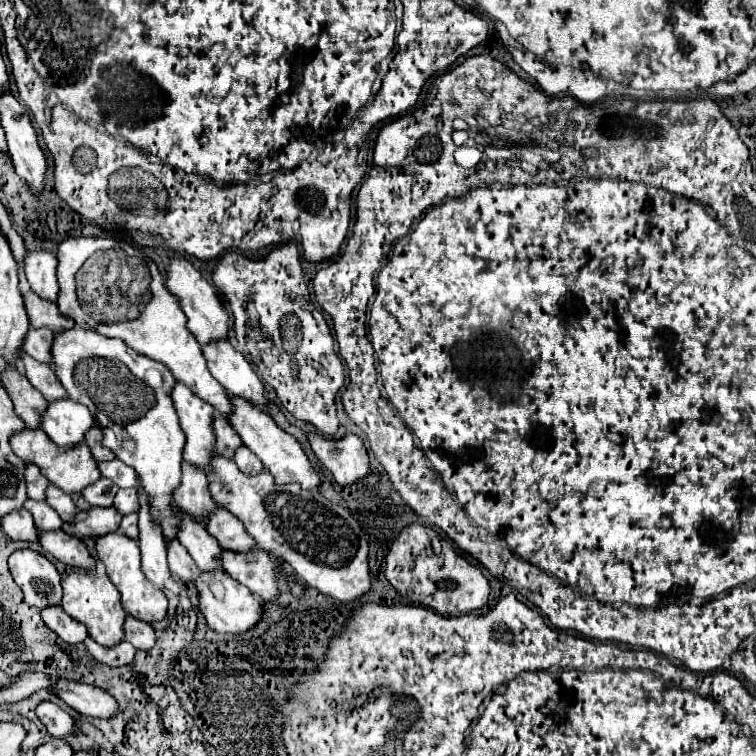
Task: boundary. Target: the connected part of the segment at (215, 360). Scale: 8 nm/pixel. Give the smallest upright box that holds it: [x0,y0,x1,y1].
[201,340,269,412]

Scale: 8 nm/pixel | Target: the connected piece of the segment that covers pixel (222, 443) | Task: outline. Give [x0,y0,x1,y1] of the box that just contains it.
[213,416,241,458]

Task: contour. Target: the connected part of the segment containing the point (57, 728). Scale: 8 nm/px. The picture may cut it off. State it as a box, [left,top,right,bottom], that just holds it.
[37,702,77,738]

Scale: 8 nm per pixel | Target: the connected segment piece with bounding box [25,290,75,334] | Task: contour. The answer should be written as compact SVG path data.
M35 292L25 294L25 310L29 314L29 322L33 328L51 328L51 332L63 332L69 328L75 328L75 322L63 314L59 314L59 308L55 302L47 302L39 298Z

